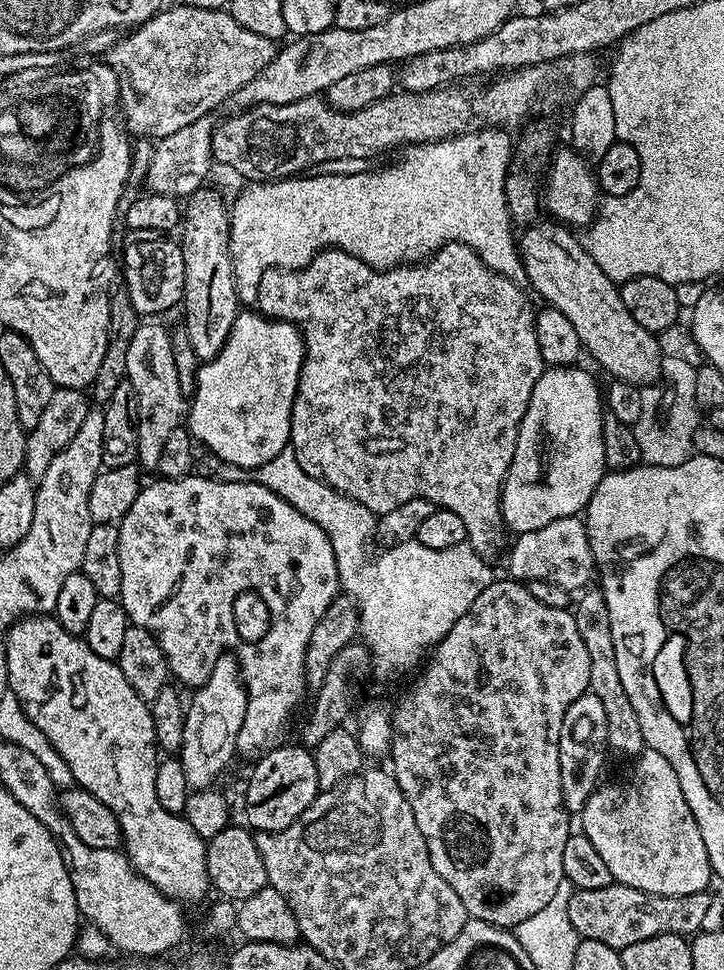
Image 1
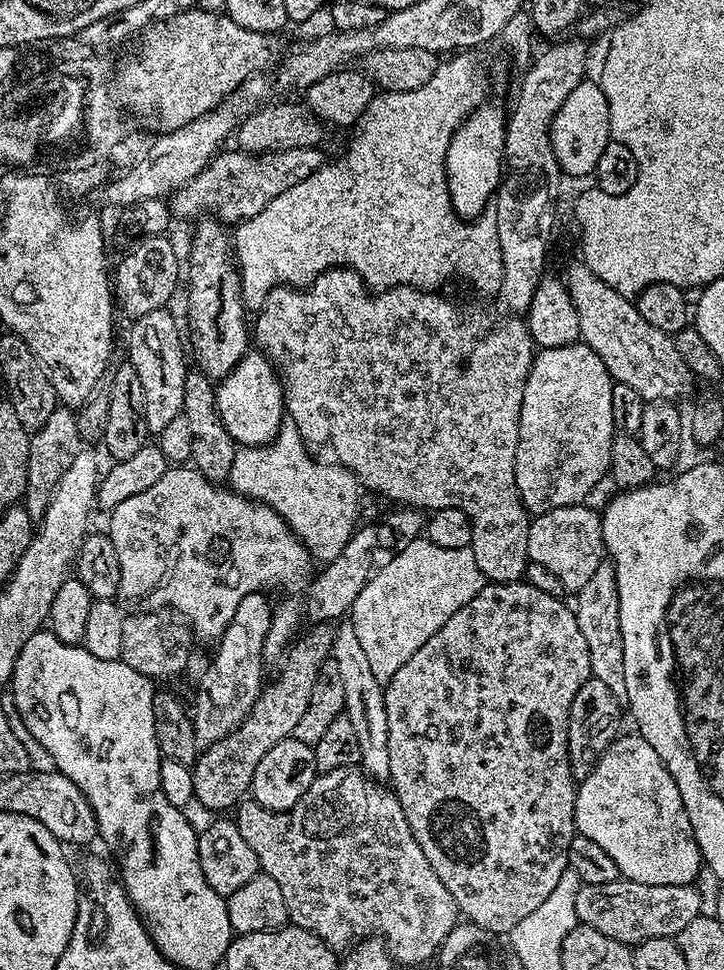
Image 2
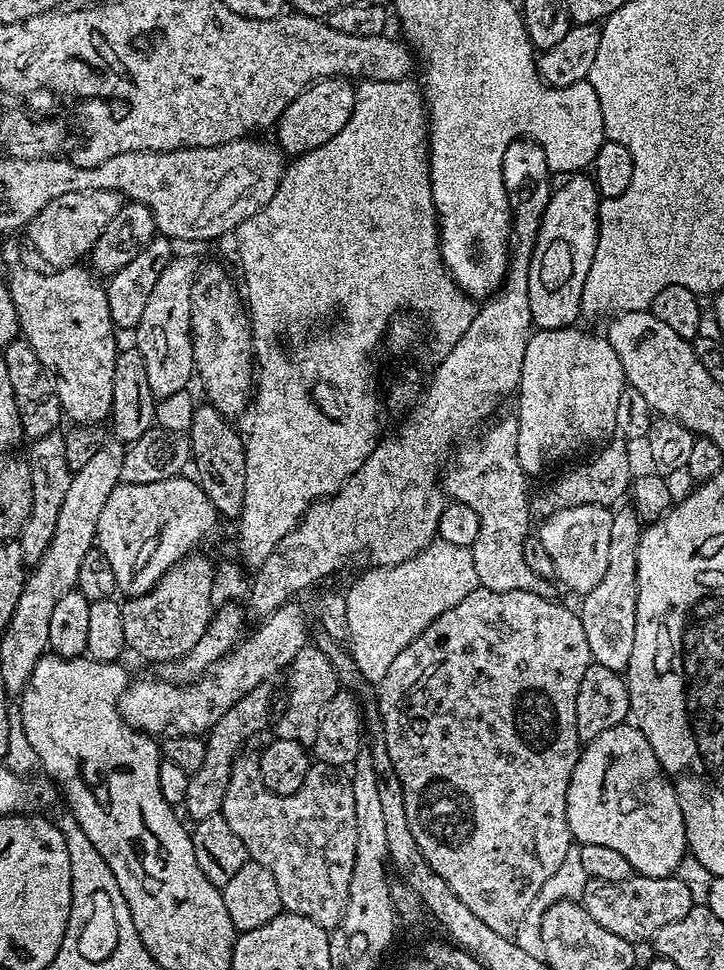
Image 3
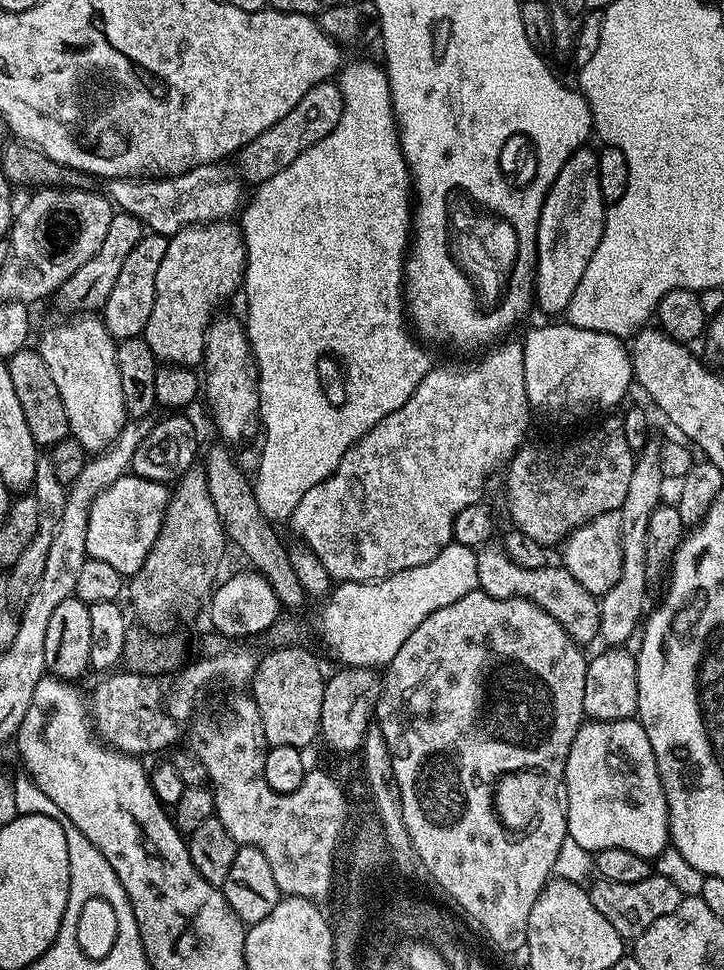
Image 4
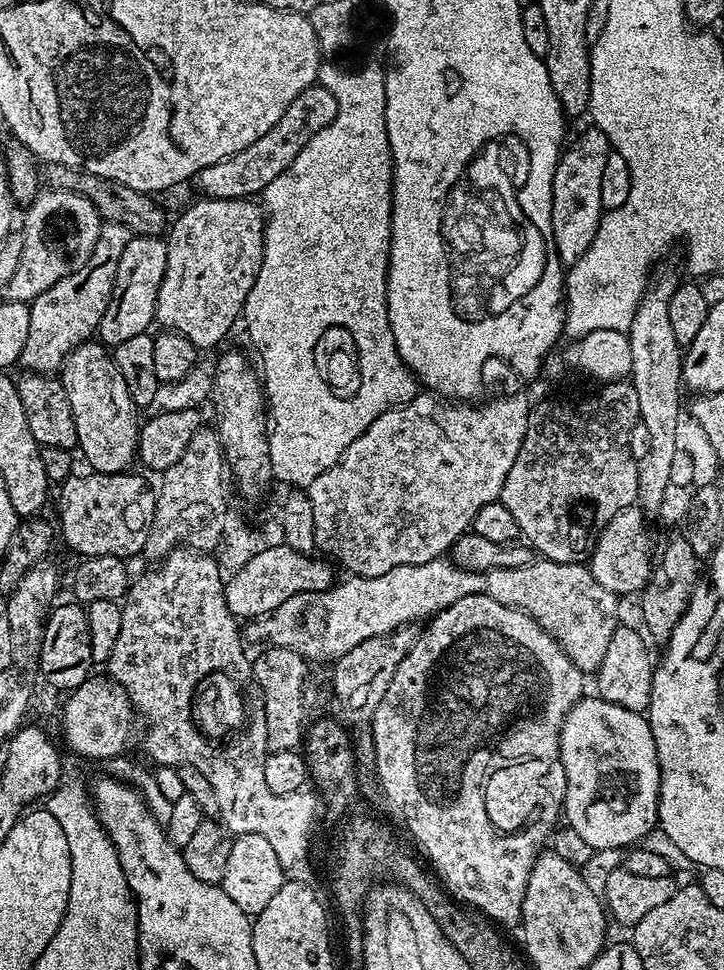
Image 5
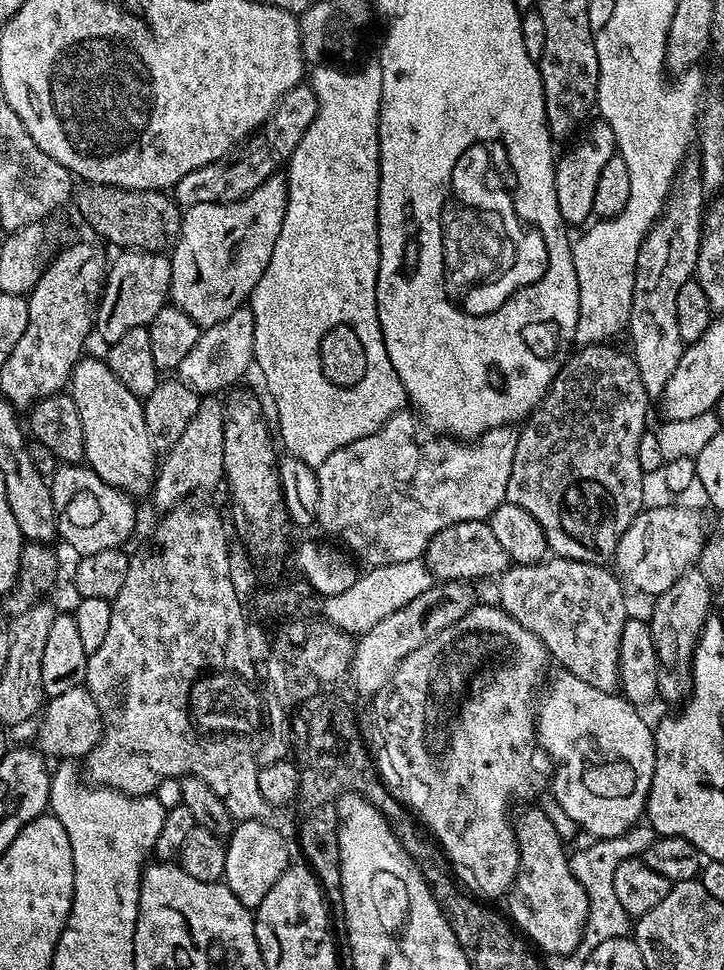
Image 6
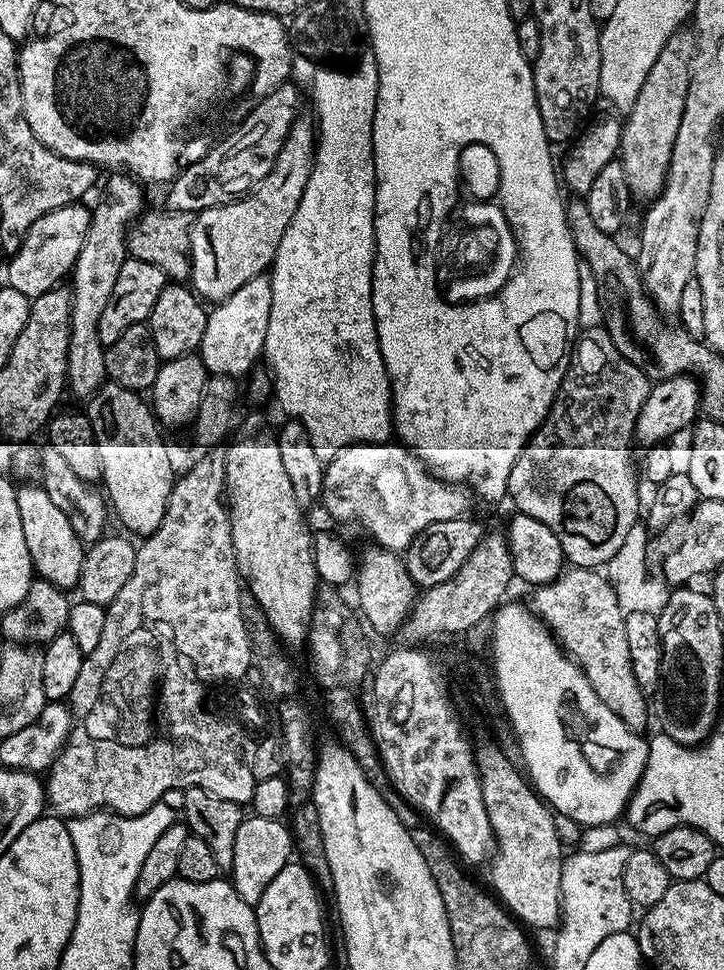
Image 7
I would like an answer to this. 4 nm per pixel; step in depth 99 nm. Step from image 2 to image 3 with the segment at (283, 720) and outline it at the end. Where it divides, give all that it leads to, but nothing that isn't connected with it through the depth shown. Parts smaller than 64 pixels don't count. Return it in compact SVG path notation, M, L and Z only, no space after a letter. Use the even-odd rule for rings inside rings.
M271 683L259 684L250 690L207 733L206 736L206 762L202 762L202 767L188 777L186 786L186 798L182 805L183 811L188 811L187 819L195 822L202 818L221 815L226 798L226 786L230 786L230 774L232 773L232 761L238 755L236 747L244 744L247 740L252 740L256 732L269 731L274 720L274 708L272 712L272 687Z

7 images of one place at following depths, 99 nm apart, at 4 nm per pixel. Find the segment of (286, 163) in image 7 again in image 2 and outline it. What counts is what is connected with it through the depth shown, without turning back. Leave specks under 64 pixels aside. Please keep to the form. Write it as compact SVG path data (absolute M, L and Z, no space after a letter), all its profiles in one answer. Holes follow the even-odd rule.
M162 307L139 317L128 332L126 360L134 366L134 370L138 370L142 395L146 397L146 426L152 434L166 430L166 425L183 413L183 390L190 371L189 363L184 362L186 344L180 341L181 325L180 328L176 325L175 318L168 311L167 307Z

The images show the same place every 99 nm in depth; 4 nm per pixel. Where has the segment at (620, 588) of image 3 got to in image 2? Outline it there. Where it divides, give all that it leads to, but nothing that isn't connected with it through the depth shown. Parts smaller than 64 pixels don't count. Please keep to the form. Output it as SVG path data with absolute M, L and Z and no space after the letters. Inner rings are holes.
M605 562L594 570L590 582L582 586L575 593L574 611L578 630L586 638L586 646L590 649L590 670L593 677L606 682L614 698L621 702L627 701L626 694L626 662L622 650L622 626L618 614L618 582L616 581L616 570L611 563Z

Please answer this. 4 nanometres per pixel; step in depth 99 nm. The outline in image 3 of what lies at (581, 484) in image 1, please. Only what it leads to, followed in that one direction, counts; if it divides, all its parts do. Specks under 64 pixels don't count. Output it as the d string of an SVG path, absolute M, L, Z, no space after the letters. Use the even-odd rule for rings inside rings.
M580 326L571 328L541 328L528 338L526 354L522 358L520 371L520 416L518 415L518 442L516 457L522 470L529 477L536 476L544 468L544 460L556 460L567 452L580 452L591 444L607 441L617 431L618 398L626 381L622 362L614 354L614 346L603 335L583 332Z

